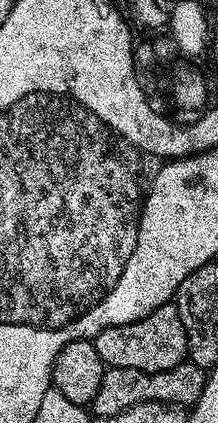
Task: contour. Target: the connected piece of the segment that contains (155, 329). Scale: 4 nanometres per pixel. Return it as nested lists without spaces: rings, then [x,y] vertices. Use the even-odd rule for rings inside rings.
[[[174,302],[152,310],[152,314],[136,322],[108,326],[100,330],[100,334],[94,337],[92,343],[96,346],[96,354],[100,354],[107,368],[131,368],[149,373],[163,372],[183,363],[188,356],[184,322],[180,322],[180,310]]]

